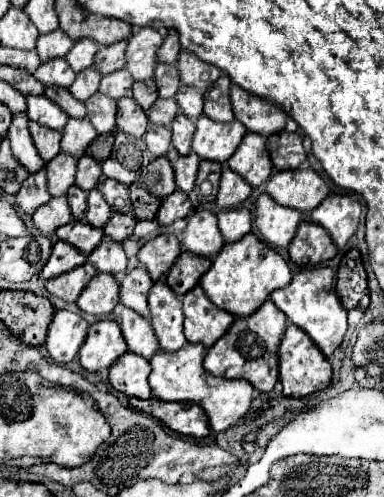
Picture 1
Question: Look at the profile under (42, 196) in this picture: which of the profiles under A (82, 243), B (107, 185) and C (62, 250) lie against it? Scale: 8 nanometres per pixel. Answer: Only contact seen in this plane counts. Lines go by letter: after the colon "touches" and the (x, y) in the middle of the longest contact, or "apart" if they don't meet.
A: apart
B: apart
C: apart

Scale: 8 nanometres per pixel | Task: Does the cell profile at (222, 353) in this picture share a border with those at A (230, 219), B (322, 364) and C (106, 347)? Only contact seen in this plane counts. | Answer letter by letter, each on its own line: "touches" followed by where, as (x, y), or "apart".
A: apart
B: touches (277, 352)
C: apart

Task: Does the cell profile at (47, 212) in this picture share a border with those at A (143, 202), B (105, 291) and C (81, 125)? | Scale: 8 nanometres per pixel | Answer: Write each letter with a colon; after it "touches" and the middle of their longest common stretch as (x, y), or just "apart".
A: apart
B: apart
C: apart

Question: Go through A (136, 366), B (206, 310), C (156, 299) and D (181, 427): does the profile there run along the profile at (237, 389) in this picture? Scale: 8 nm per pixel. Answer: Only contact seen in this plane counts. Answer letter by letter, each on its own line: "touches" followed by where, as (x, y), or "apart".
A: touches (148, 377)
B: touches (198, 342)
C: touches (173, 350)
D: touches (187, 401)

